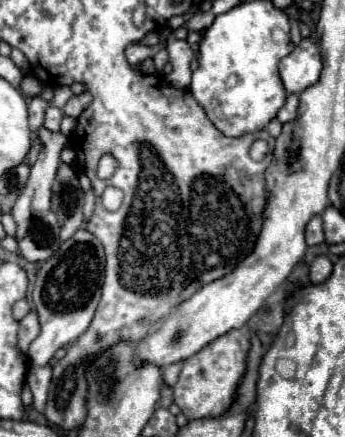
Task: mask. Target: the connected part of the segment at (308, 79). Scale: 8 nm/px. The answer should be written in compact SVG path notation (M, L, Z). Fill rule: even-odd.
M301 39L279 63L279 75L287 93L299 95L311 83L317 83L317 73L321 73L321 55L311 39Z

